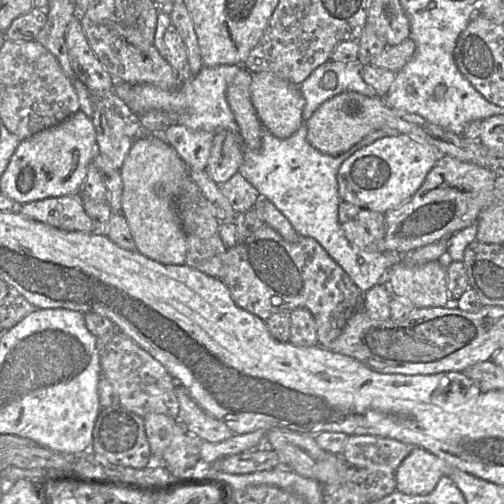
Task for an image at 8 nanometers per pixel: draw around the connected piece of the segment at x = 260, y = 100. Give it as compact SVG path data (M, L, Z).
M271 72L252 73L251 100L263 128L279 139L287 139L302 125L305 100L298 85Z

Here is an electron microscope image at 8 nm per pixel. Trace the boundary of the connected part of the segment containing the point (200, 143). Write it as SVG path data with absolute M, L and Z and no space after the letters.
M171 125L161 135L174 148L189 171L206 170L215 132Z

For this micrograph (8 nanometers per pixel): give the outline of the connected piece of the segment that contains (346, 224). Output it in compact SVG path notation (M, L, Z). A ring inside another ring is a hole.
M341 202L340 226L348 241L368 253L391 253L385 250L385 214Z

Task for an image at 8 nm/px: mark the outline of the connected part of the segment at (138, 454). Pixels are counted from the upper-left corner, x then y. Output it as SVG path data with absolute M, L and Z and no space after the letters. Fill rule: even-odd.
M120 404L100 410L92 437L91 450L102 464L144 468L150 463L151 451L143 418Z

